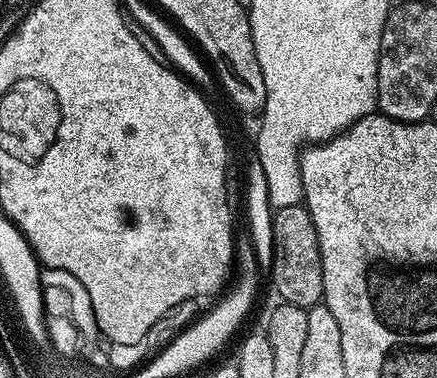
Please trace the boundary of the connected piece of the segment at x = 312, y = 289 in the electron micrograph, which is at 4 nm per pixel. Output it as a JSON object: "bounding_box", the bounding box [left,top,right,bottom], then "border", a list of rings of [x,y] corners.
{"bounding_box":[272,204,324,310],"border":[[[305,204],[289,205],[273,210],[272,239],[274,240],[274,285],[283,302],[307,310],[323,300],[324,275],[318,232],[312,223],[312,215]]]}

